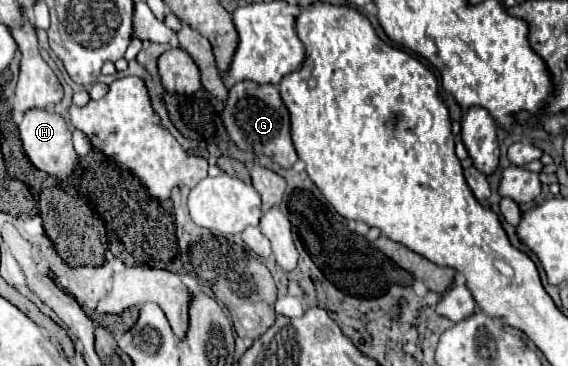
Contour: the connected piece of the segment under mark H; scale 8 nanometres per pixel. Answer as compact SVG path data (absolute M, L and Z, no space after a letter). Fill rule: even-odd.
M30 110L24 114L18 130L20 130L20 140L24 144L24 152L28 154L30 162L38 170L48 172L50 176L56 176L56 178L64 178L64 180L70 180L76 174L80 162L72 146L72 132L68 130L62 116L48 110Z

